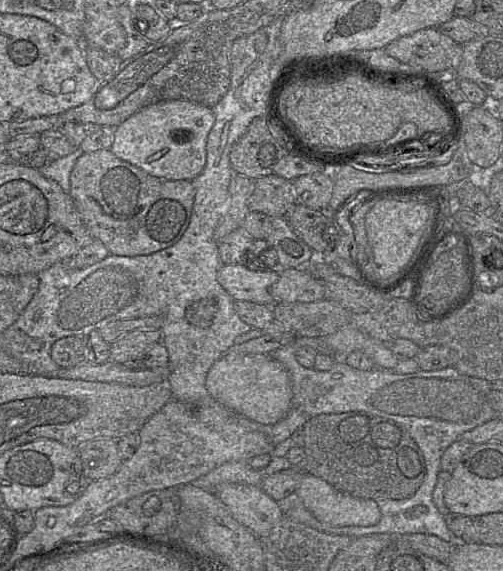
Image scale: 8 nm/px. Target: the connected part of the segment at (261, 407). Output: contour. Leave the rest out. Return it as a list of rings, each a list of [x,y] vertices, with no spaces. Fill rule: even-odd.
[[[226,352],[210,368],[205,385],[218,403],[262,425],[277,423],[292,407],[289,373],[271,354]]]

